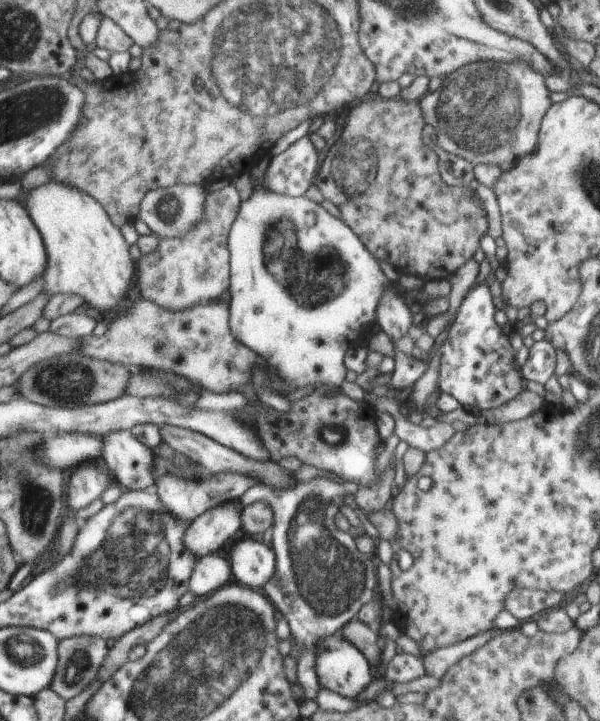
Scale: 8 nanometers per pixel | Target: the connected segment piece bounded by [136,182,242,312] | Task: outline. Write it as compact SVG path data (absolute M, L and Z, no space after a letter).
M231 182L226 187L207 194L206 218L195 226L191 233L182 238L161 238L159 248L147 256L142 256L137 266L137 285L144 299L156 302L161 308L170 311L186 311L193 306L208 301L217 301L223 292L230 290L230 232L241 210L239 190Z

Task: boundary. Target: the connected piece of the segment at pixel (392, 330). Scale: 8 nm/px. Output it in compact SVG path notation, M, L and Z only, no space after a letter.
M393 288L383 290L383 294L379 296L377 306L375 306L377 326L392 342L408 334L413 322L411 318L413 313Z

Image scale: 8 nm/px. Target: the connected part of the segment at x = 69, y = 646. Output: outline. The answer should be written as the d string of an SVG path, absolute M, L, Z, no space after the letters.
M79 635L59 641L59 668L50 686L68 701L93 684L110 651L108 640Z

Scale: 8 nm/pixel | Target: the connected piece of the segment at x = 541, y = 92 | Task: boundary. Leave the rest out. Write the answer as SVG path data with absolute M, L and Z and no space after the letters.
M476 60L459 66L451 74L440 77L442 85L433 92L425 93L418 105L423 113L423 122L436 130L435 140L443 151L463 156L472 163L487 163L491 166L515 166L535 150L535 138L539 136L543 113L549 108L549 96L543 86L543 78L529 62L497 62L497 60Z

